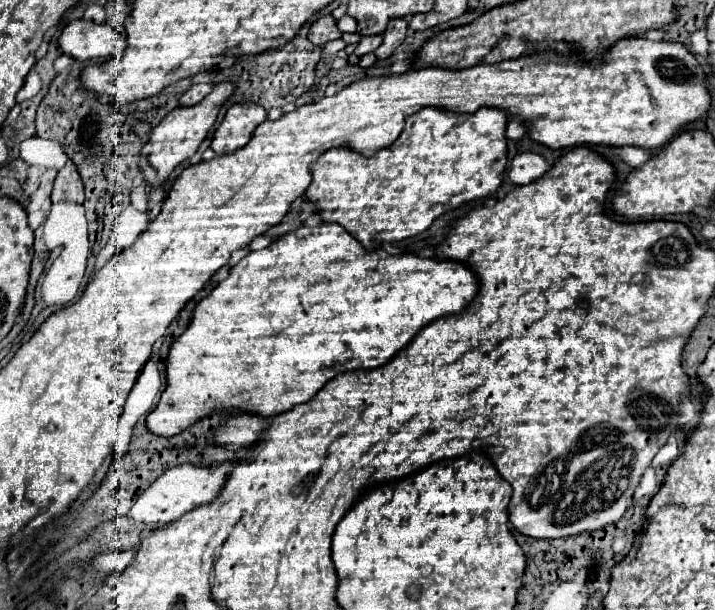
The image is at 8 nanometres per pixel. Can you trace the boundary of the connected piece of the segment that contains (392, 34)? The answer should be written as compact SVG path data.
M393 19L389 21L385 33L383 33L383 43L381 47L375 51L377 59L387 59L393 55L393 51L403 43L407 33L407 21L405 19Z

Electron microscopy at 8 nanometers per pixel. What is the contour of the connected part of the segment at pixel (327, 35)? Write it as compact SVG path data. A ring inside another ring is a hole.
M331 15L317 19L309 29L309 41L313 45L319 45L319 47L325 45L327 41L333 41L333 39L339 39L339 37L341 37L341 31L337 29L337 21Z

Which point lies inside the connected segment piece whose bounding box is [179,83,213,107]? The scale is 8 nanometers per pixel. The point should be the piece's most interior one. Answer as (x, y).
(197, 92)

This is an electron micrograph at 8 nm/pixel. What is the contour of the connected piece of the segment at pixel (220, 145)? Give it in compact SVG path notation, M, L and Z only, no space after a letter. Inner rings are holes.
M233 105L225 113L225 119L213 133L211 149L219 155L241 149L259 123L267 119L267 111L261 105Z

